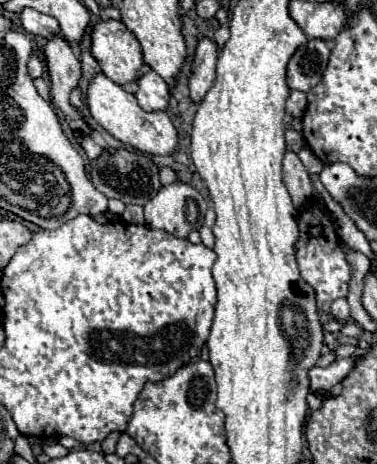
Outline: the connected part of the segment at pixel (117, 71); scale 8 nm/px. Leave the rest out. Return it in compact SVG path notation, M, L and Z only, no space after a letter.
M100 20L92 26L92 56L102 72L116 84L138 80L144 70L144 60L138 40L120 20Z

